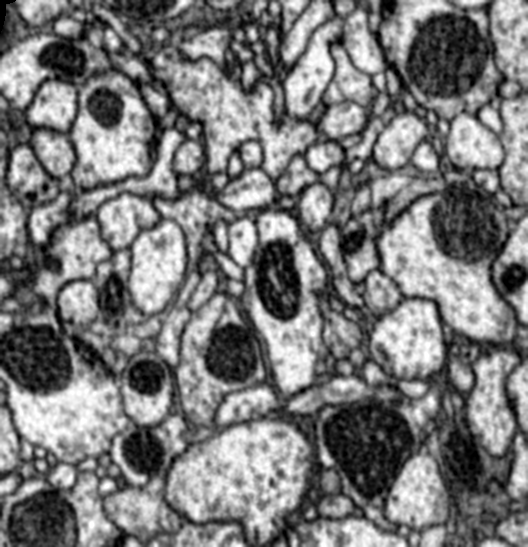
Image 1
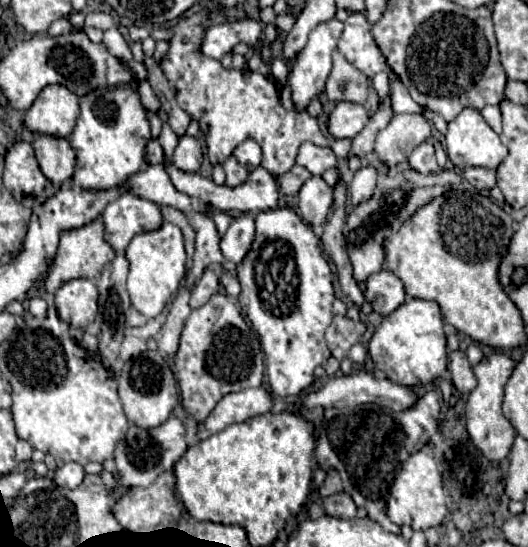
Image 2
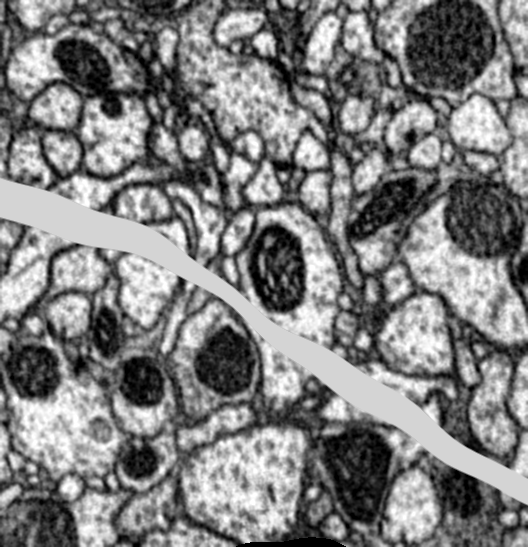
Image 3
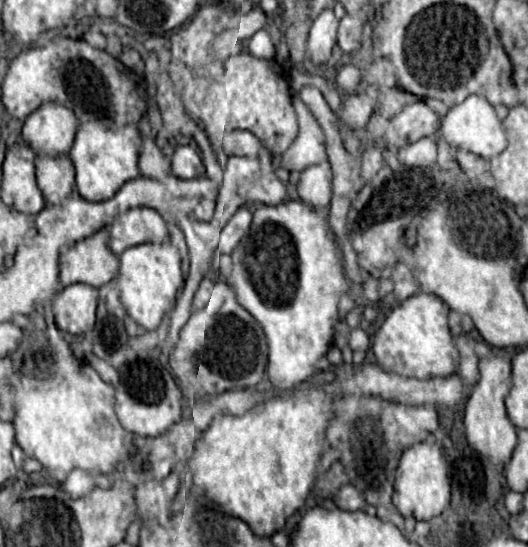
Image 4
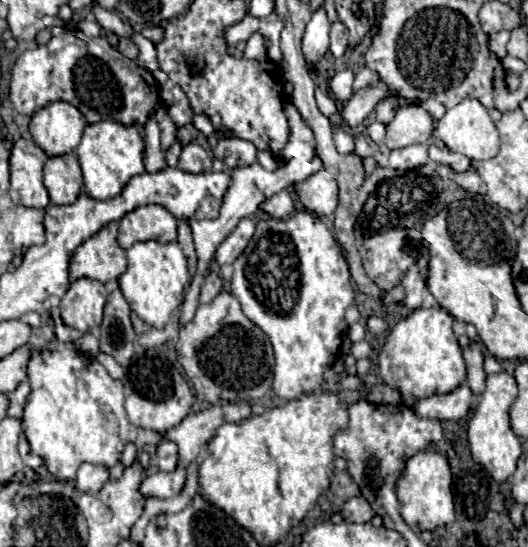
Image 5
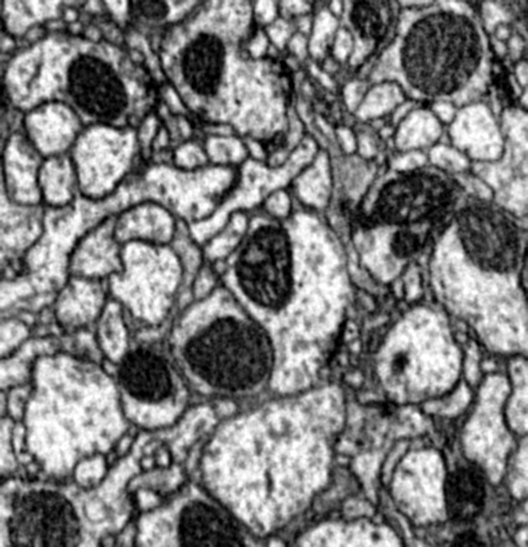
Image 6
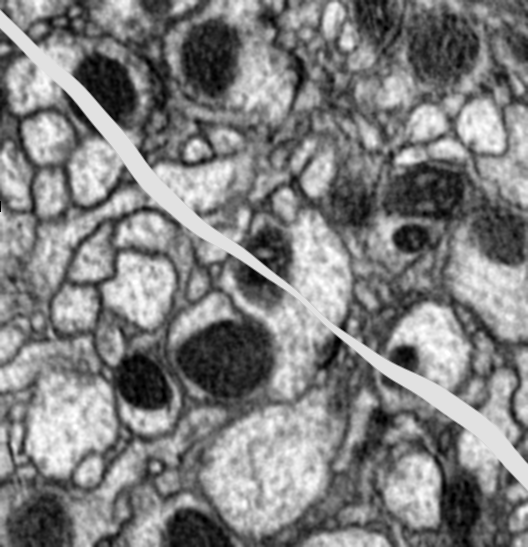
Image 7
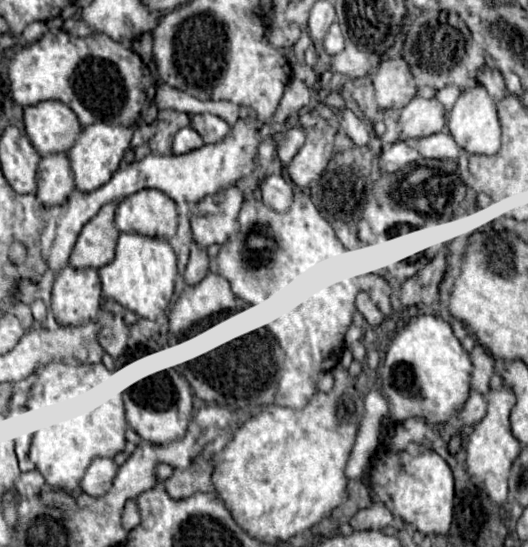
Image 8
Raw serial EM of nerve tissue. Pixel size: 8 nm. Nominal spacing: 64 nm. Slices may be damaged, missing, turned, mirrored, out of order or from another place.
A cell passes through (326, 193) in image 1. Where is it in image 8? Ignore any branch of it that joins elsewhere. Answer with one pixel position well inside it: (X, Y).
(311, 161)

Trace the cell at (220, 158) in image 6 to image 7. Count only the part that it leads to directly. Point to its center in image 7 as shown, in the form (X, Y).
(226, 140)

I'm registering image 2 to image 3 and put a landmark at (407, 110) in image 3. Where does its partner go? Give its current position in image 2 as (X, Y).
(403, 119)

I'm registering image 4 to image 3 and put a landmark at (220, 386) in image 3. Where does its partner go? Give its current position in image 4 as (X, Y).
(225, 370)

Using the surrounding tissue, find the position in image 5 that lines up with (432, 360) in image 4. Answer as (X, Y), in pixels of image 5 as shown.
(437, 371)

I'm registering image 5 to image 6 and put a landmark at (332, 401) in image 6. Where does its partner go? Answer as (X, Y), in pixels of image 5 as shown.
(338, 404)

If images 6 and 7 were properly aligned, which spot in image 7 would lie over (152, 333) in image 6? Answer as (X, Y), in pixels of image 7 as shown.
(148, 338)

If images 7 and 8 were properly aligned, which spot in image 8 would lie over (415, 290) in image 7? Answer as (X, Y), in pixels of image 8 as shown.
(413, 304)

